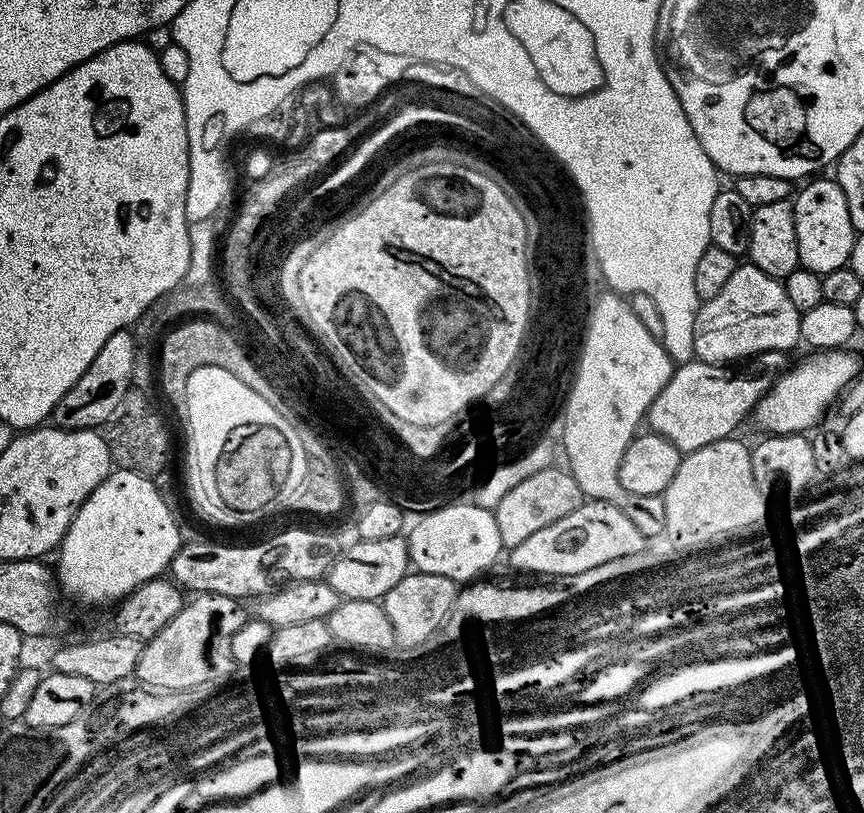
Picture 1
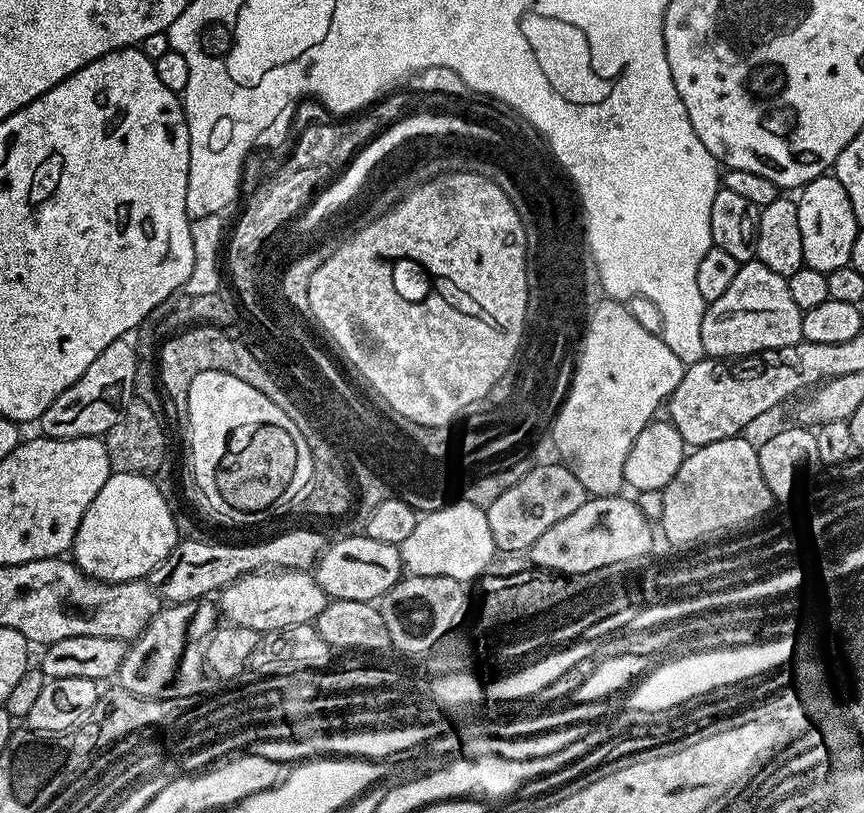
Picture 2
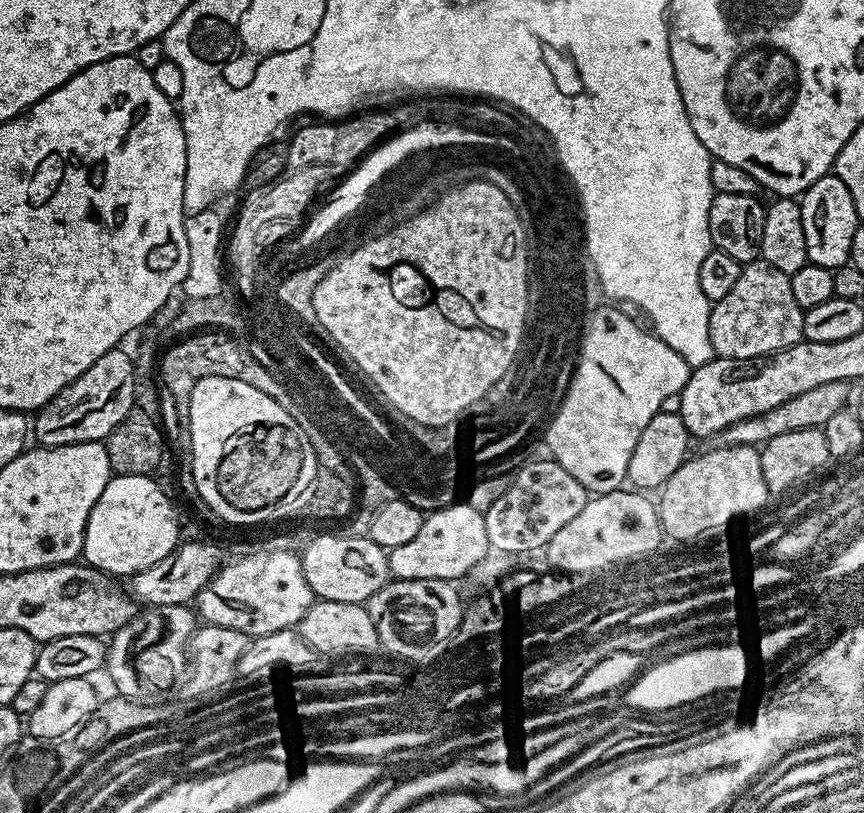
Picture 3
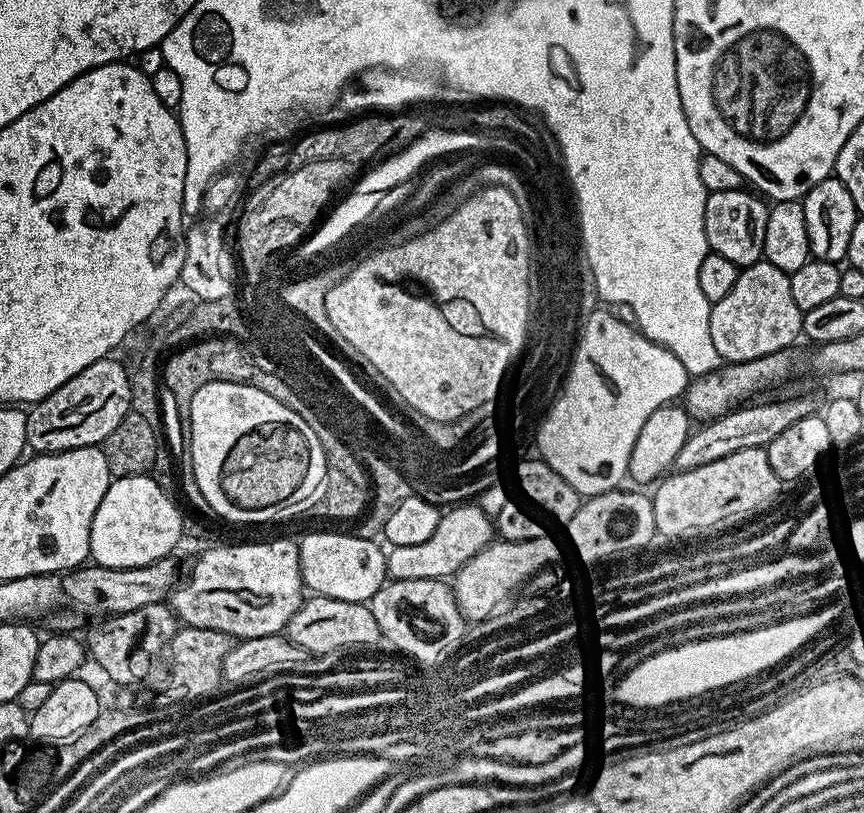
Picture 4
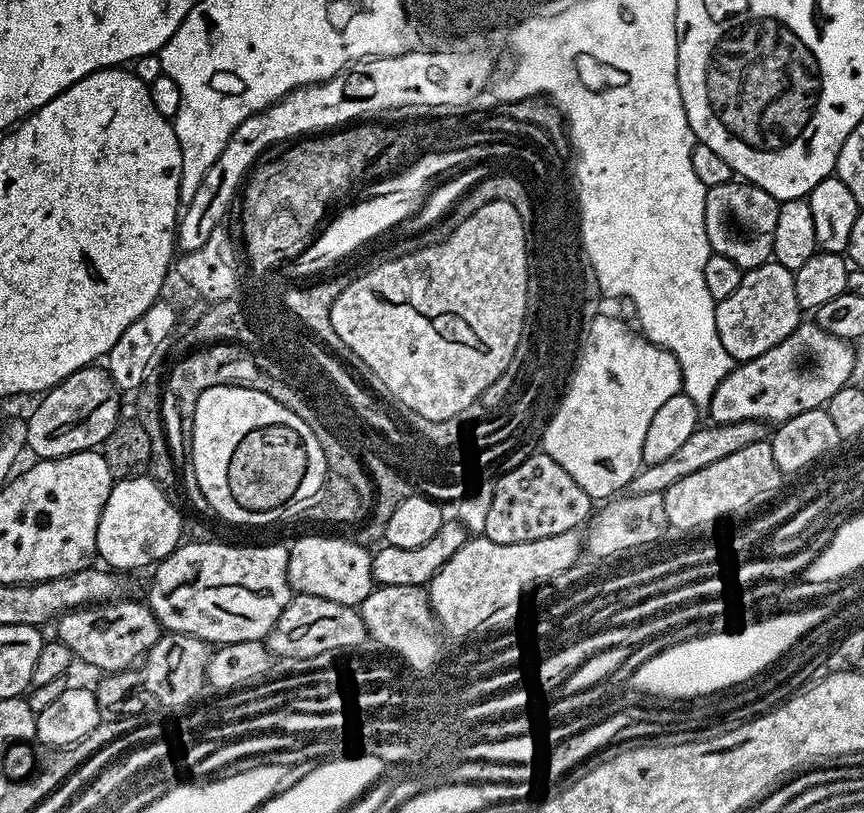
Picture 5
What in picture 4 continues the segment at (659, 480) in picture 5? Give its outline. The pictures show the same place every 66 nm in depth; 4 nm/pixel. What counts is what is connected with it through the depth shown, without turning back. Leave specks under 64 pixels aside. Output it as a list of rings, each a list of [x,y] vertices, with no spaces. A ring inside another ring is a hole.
[[[790,396],[786,400],[772,400],[769,404],[756,403],[758,402],[748,402],[733,408],[717,420],[701,423],[689,432],[682,450],[678,450],[675,471],[685,472],[706,466],[709,462],[718,462],[718,458],[726,458],[726,454],[738,454],[738,450],[767,449],[768,444],[774,442],[778,434],[782,434],[782,430],[794,426],[794,422],[802,422],[802,418],[815,416],[818,412],[818,404],[816,408],[816,400],[812,396]]]

